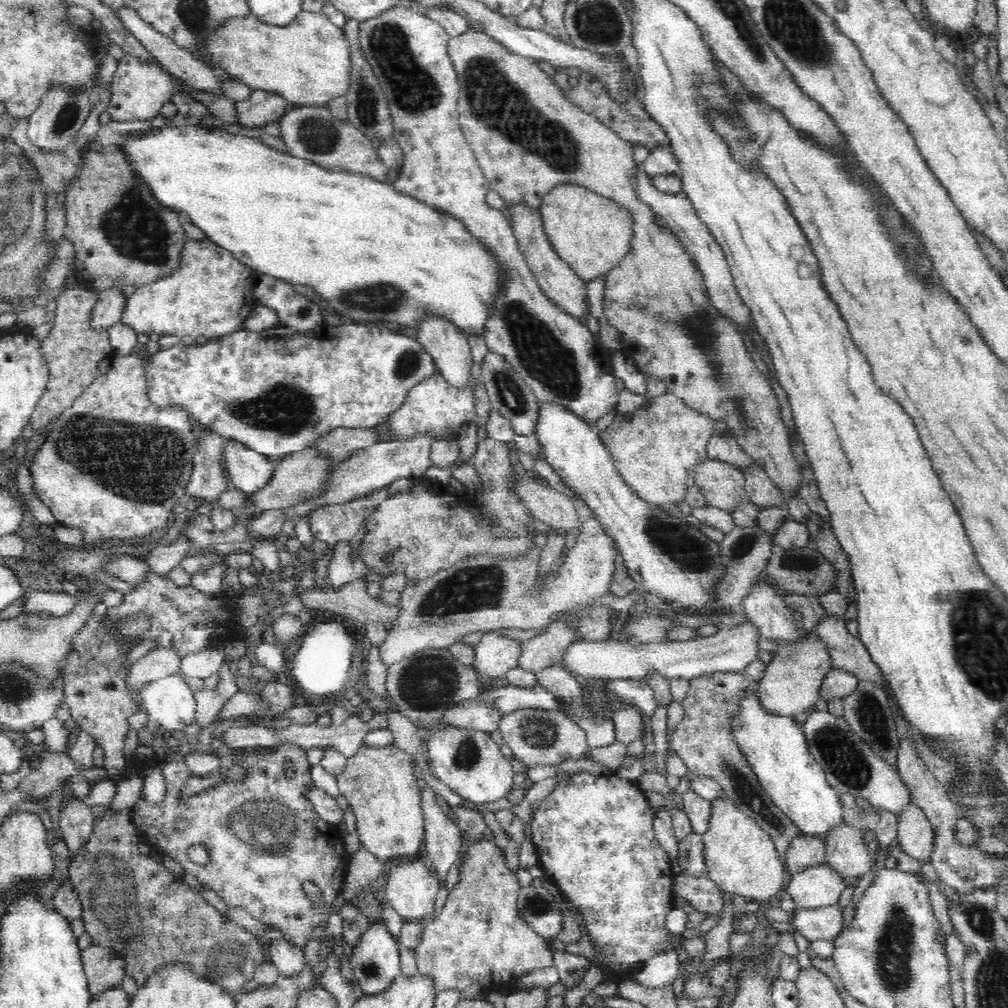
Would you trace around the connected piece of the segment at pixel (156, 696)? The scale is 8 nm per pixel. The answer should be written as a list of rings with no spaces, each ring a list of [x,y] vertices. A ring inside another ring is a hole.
[[[180,675],[165,676],[147,684],[141,690],[141,695],[144,698],[145,713],[155,726],[160,725],[164,730],[175,735],[182,732],[184,738],[185,728],[193,723],[196,724],[196,712],[198,712],[198,709],[196,709],[195,693]]]

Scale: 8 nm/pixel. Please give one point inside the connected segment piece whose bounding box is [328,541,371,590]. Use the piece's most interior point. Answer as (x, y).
(342, 571)

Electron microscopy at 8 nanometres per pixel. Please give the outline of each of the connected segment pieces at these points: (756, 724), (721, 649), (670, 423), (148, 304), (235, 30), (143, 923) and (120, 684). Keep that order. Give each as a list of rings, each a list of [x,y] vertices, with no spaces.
[[[752,684],[750,686],[750,690],[748,690],[747,695],[745,696],[746,700],[742,702],[742,712],[740,712],[740,716],[733,720],[733,729],[736,735],[736,740],[738,741],[737,745],[745,754],[746,760],[750,763],[750,766],[754,769],[754,772],[757,774],[758,780],[761,782],[764,790],[771,796],[771,799],[774,801],[774,804],[780,809],[780,811],[782,811],[782,813],[784,813],[788,819],[790,819],[791,822],[798,827],[799,834],[822,839],[823,842],[826,842],[825,838],[829,835],[829,832],[837,829],[842,823],[845,823],[844,809],[842,808],[841,798],[839,797],[840,794],[838,794],[838,792],[836,792],[836,790],[829,785],[823,768],[818,766],[818,763],[816,763],[814,757],[812,757],[812,754],[810,754],[810,751],[808,751],[806,737],[804,737],[804,731],[802,731],[800,720],[794,721],[794,717],[782,717],[769,714],[761,706],[756,694],[756,684]]]
[[[747,620],[737,628],[720,628],[714,636],[668,644],[640,644],[618,637],[604,642],[573,641],[554,665],[582,678],[647,681],[652,673],[658,673],[669,679],[684,678],[689,681],[713,672],[744,671],[752,660],[758,658],[758,640],[759,631]]]
[[[667,392],[650,399],[632,413],[618,413],[600,437],[634,496],[651,505],[678,506],[695,485],[693,468],[709,459],[707,444],[716,432],[714,421],[690,408],[674,393]]]
[[[189,239],[184,244],[180,266],[172,274],[152,284],[141,286],[130,298],[127,298],[120,323],[132,328],[136,334],[149,335],[155,332],[160,337],[176,335],[178,338],[191,336],[195,339],[197,336],[212,338],[232,334],[243,328],[243,316],[256,305],[253,288],[259,275],[254,269],[250,270],[242,262],[236,260],[228,250],[220,248],[210,239]]]
[[[303,11],[302,14],[298,15],[298,18],[291,22],[288,26],[272,26],[262,22],[258,17],[255,17],[252,13],[244,18],[238,17],[228,21],[221,29],[218,29],[206,42],[207,52],[211,54],[211,58],[215,62],[219,62],[223,66],[224,72],[229,72],[233,74],[238,81],[243,82],[248,85],[254,91],[262,90],[266,92],[273,92],[277,95],[280,95],[284,98],[291,106],[324,106],[328,108],[330,102],[334,98],[345,98],[350,90],[351,84],[351,48],[350,43],[346,40],[346,35],[344,34],[344,29],[338,27],[336,24],[332,23],[330,19],[322,12],[312,12],[312,11]]]
[[[112,813],[109,817],[96,821],[93,829],[94,832],[91,834],[86,846],[84,846],[82,854],[69,864],[69,879],[71,880],[74,890],[78,893],[78,898],[81,900],[83,906],[81,917],[84,921],[85,932],[91,936],[91,944],[110,948],[118,957],[122,957],[122,960],[125,961],[125,974],[135,980],[138,989],[142,988],[146,984],[146,981],[158,969],[175,965],[176,963],[184,963],[192,973],[196,973],[198,977],[222,987],[226,993],[230,994],[230,997],[236,999],[242,993],[242,990],[244,990],[245,984],[253,979],[256,967],[259,964],[266,963],[266,956],[262,949],[263,944],[261,944],[260,940],[258,941],[258,937],[252,935],[249,931],[246,931],[244,927],[235,924],[229,919],[224,921],[222,914],[220,914],[216,908],[212,907],[202,895],[195,894],[194,890],[191,890],[184,880],[178,881],[174,879],[174,876],[170,874],[156,855],[148,858],[142,856],[140,850],[137,848],[137,844],[139,843],[138,833],[136,833],[136,829],[134,829],[134,825],[132,825],[130,814]]]
[[[90,618],[80,630],[74,642],[74,655],[68,657],[63,668],[63,693],[66,704],[72,713],[72,719],[82,730],[91,734],[100,746],[104,748],[104,769],[108,778],[115,784],[124,774],[124,742],[130,730],[128,717],[137,713],[135,700],[128,687],[128,664],[124,664],[127,656],[123,656],[117,640],[105,636],[101,632],[101,618]]]

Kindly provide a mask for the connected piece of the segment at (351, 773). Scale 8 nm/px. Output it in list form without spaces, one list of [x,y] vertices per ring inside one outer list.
[[[396,745],[384,748],[362,747],[352,758],[347,759],[346,768],[337,778],[340,794],[349,802],[356,819],[356,828],[361,844],[372,852],[379,862],[386,864],[391,861],[406,863],[414,858],[425,841],[424,813],[421,792],[423,786],[415,774],[416,766],[413,759]]]

